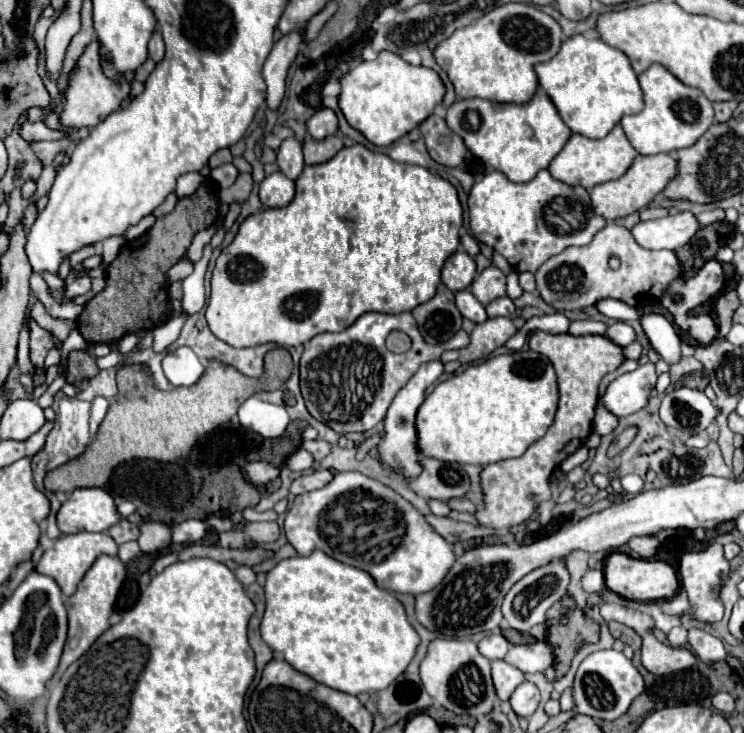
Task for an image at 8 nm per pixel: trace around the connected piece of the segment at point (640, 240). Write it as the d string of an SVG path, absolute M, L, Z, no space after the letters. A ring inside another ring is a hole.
M678 213L678 215L668 215L664 219L640 221L630 229L634 241L640 247L670 249L670 251L686 245L696 231L698 231L698 221L692 213Z

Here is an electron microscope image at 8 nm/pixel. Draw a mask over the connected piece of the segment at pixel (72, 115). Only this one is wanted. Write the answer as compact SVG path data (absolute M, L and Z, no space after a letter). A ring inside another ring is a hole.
M90 41L84 47L84 53L80 55L80 59L76 61L72 73L68 75L68 85L62 89L62 111L58 113L60 125L62 127L74 127L74 129L82 129L82 127L96 127L100 121L104 121L112 111L116 111L122 103L124 97L128 97L130 93L130 85L124 79L124 75L120 75L118 81L110 79L100 65L100 43L98 41Z

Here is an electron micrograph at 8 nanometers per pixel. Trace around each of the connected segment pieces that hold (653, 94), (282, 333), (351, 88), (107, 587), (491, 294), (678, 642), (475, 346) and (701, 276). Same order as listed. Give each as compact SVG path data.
M654 63L644 73L638 75L638 83L644 95L644 109L622 117L620 125L630 141L630 145L640 155L670 153L696 143L696 139L714 123L712 103L704 97L700 89L688 87L678 81L668 69Z
M352 145L340 149L336 157L320 165L306 165L300 177L296 179L296 195L286 207L262 209L258 213L248 215L234 237L234 241L222 249L216 259L216 267L212 271L212 293L206 305L206 321L210 331L224 343L232 347L256 347L262 343L276 343L282 347L296 347L310 341L314 335L324 331L336 331L336 323L348 327L362 313L378 311L378 313L402 313L412 311L416 305L428 301L440 283L440 269L444 261L456 251L460 237L458 231L462 227L462 207L458 201L456 189L442 177L432 175L428 169L410 163L396 163L384 153L368 151L364 145Z
M380 51L374 61L358 63L340 79L340 87L338 107L348 125L376 147L388 147L410 129L418 127L444 97L444 85L436 71L414 67L390 51Z
M100 555L92 563L88 573L82 577L76 593L66 599L70 629L68 629L68 641L66 641L58 671L56 671L56 681L66 671L66 667L70 663L74 663L78 657L82 657L88 651L88 647L96 641L96 637L100 637L100 633L104 633L110 627L108 617L112 613L112 607L114 607L114 601L116 601L116 595L120 591L120 585L124 581L124 577L126 577L126 565L120 561L120 557Z
M490 265L472 281L470 291L482 305L486 305L492 299L506 295L506 275L496 265Z
M682 625L674 627L674 629L668 633L668 641L670 641L672 647L684 647L686 641L688 641L688 633L686 633L686 629L684 629Z
M494 317L486 319L484 323L478 323L474 331L470 333L470 345L464 349L454 349L448 353L442 353L440 361L460 361L460 363L476 363L484 357L488 357L494 349L502 347L512 335L516 333L516 327L510 317Z
M714 259L706 261L704 267L690 279L678 277L664 289L664 297L660 299L660 305L666 307L672 315L678 327L688 331L690 327L684 325L684 315L698 307L700 303L708 301L712 295L716 295L724 285L724 273L722 265Z

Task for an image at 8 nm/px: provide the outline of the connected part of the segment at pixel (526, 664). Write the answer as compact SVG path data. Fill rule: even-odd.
M536 641L530 645L514 645L504 661L520 669L522 673L538 673L554 663L554 649L548 641Z

